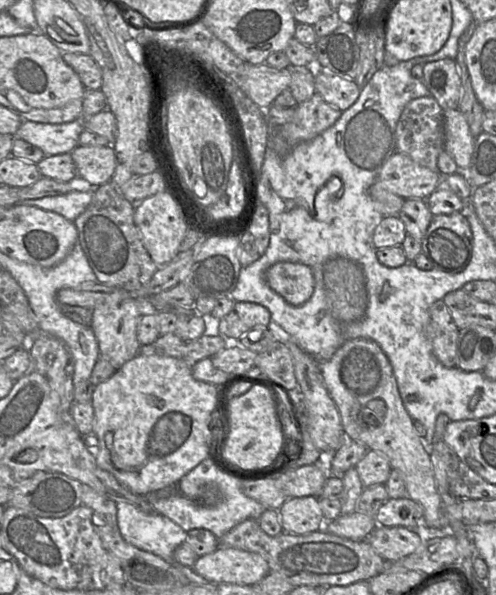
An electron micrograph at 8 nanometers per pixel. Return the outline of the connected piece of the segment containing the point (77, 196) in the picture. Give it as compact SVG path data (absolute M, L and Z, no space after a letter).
M73 190L66 194L46 196L40 199L26 199L17 204L38 207L62 215L67 220L74 222L90 204L94 190Z

